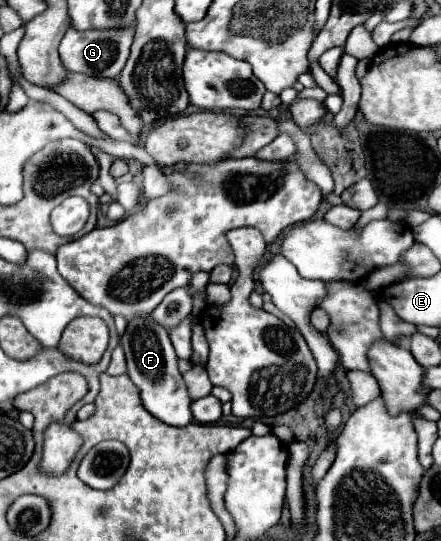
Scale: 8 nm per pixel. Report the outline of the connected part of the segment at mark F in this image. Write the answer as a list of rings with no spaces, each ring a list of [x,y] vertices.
[[[140,316],[128,322],[126,332],[120,338],[120,346],[126,354],[128,364],[128,376],[138,386],[140,398],[144,402],[144,408],[170,426],[186,426],[192,422],[190,412],[190,398],[186,392],[186,386],[182,382],[182,376],[178,372],[178,358],[172,348],[172,342],[168,338],[166,328],[162,328],[152,316]]]

